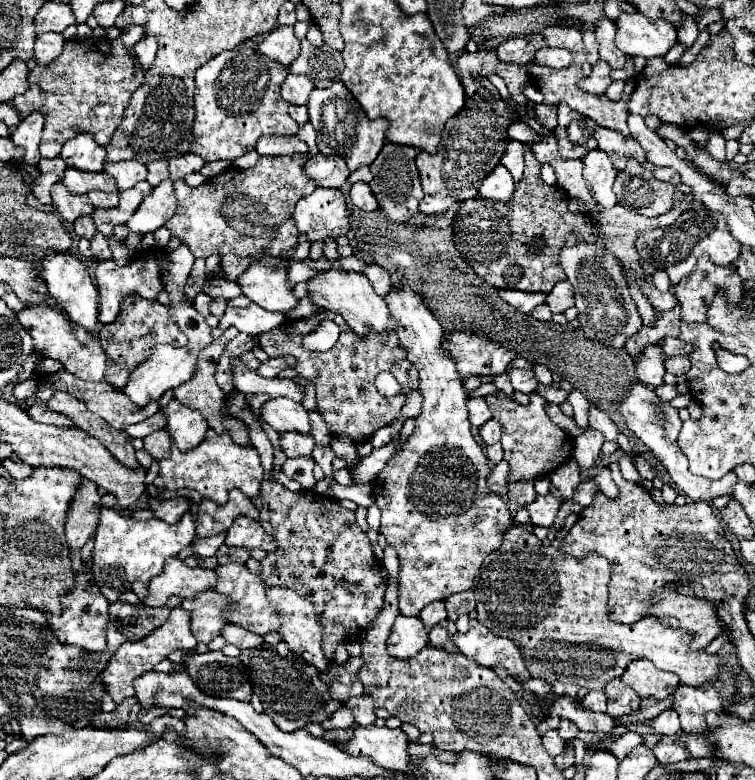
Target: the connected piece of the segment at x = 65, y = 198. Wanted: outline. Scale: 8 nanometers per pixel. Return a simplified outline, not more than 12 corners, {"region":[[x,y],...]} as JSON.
{"region":[[63,183],[53,185],[51,199],[61,219],[73,223],[95,207],[87,195],[73,195]]}

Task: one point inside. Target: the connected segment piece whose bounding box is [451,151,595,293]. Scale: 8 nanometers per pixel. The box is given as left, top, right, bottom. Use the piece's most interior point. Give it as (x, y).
(515, 244)

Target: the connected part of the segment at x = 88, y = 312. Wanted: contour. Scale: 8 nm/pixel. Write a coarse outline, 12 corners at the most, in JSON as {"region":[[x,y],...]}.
{"region":[[69,253],[39,261],[49,293],[71,321],[93,331],[97,287]]}

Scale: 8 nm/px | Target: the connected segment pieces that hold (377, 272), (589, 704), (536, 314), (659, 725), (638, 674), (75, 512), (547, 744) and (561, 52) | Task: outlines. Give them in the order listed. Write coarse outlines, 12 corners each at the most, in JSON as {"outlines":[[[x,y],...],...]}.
{"outlines":[[[371,263],[363,275],[377,295],[385,297],[391,279],[383,267]],[[589,691],[581,703],[585,709],[605,713],[603,691]],[[537,305],[531,313],[537,321],[567,323],[565,315],[555,315],[549,307]],[[673,709],[653,719],[653,725],[637,723],[637,733],[675,735],[681,731]],[[633,661],[621,675],[639,697],[661,701],[679,677],[651,661]],[[83,479],[67,511],[65,537],[81,549],[97,529],[97,485]],[[557,729],[543,735],[543,747],[551,757],[565,751]],[[545,47],[535,63],[563,69],[571,63],[567,49]]]}

